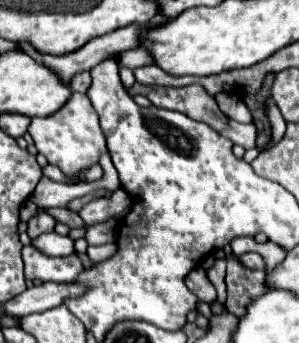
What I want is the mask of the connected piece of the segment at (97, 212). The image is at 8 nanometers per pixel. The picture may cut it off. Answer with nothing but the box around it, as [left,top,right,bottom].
[80,188,132,224]

